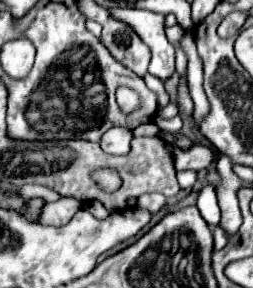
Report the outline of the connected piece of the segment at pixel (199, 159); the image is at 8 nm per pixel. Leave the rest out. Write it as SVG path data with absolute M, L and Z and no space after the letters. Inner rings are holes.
M194 144L190 150L178 150L174 148L174 164L176 170L210 170L214 166L214 162L218 160L218 154L204 144Z

